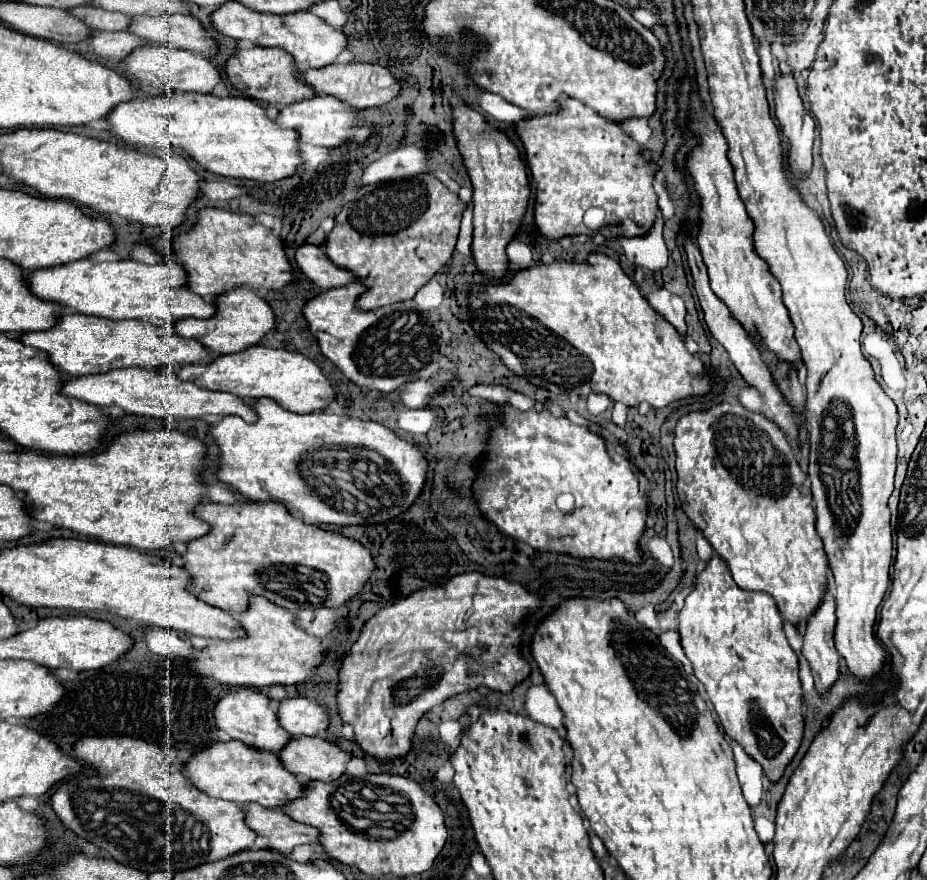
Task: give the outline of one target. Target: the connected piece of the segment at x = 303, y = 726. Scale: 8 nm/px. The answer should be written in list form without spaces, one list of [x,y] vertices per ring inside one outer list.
[[[307,697],[283,699],[277,709],[277,719],[291,735],[315,735],[325,731],[329,725],[325,709]]]

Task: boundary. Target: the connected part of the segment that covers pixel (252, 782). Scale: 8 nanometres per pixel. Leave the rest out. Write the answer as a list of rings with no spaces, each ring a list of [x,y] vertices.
[[[239,739],[213,743],[211,747],[193,753],[193,757],[183,767],[183,773],[191,781],[191,785],[217,799],[235,803],[255,801],[263,807],[281,807],[287,799],[303,795],[303,785],[297,783],[295,775],[281,767],[281,761],[279,757],[275,757],[275,753],[253,749],[235,740]]]

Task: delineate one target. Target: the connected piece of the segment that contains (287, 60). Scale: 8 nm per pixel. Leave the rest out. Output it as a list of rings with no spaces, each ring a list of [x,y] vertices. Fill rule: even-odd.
[[[265,47],[237,49],[233,57],[227,59],[225,73],[231,85],[253,101],[263,101],[269,105],[285,107],[295,101],[313,97],[313,89],[299,79],[299,71],[293,65],[293,59],[283,49],[265,49]]]

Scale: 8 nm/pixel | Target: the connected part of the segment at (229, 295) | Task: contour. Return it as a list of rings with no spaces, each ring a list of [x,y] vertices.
[[[237,287],[231,291],[225,291],[225,293],[215,297],[215,307],[217,307],[217,313],[211,319],[187,317],[187,319],[175,321],[177,335],[181,335],[185,339],[201,341],[201,345],[205,345],[205,349],[213,357],[225,355],[225,353],[235,353],[235,351],[241,351],[245,347],[251,347],[255,343],[261,343],[265,333],[273,329],[271,307],[261,297],[257,297],[251,289]]]

